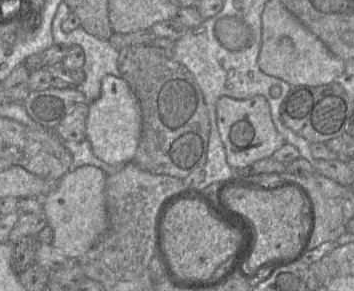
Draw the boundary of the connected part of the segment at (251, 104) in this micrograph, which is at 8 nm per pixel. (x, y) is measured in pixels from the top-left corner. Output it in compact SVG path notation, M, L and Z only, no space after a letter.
M256 95L249 99L219 98L216 104L216 123L226 151L226 160L236 170L244 169L254 162L271 157L286 142L276 130L267 99Z

